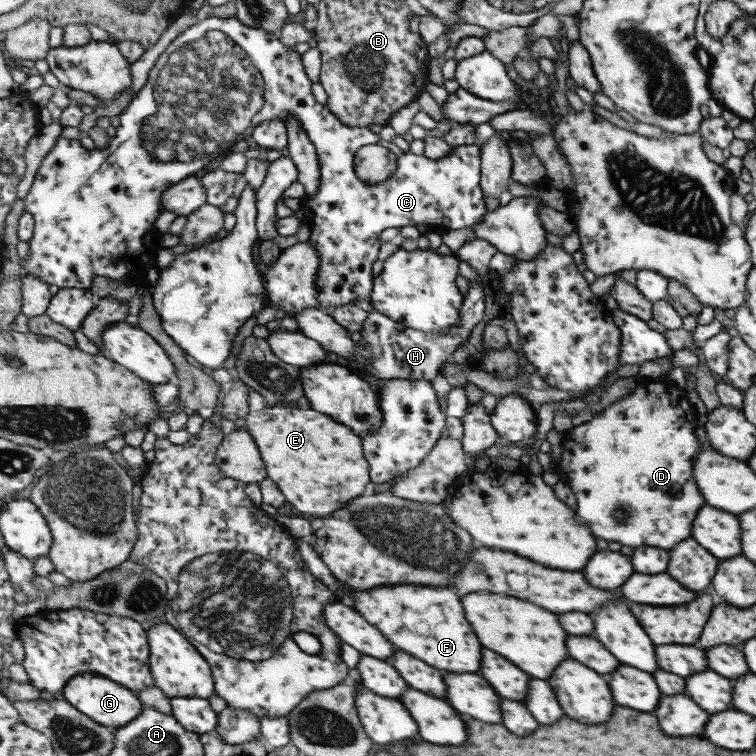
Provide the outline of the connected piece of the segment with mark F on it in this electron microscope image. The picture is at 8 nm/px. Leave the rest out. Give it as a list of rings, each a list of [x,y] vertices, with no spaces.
[[[385,585],[381,590],[355,590],[353,599],[361,615],[373,622],[397,648],[429,662],[430,666],[457,674],[480,674],[481,648],[477,634],[465,618],[462,597],[449,588]]]

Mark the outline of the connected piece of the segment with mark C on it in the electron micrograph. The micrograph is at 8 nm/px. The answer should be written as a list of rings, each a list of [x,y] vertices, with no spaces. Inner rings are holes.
[[[211,16],[203,19],[196,25],[191,26],[182,32],[165,50],[165,54],[161,55],[155,68],[151,72],[151,76],[147,85],[136,95],[131,105],[125,110],[125,115],[121,116],[120,125],[117,128],[116,136],[110,140],[110,145],[107,148],[95,148],[89,150],[83,146],[82,141],[78,139],[61,138],[58,139],[55,148],[45,157],[38,173],[36,174],[33,186],[29,195],[24,199],[25,211],[30,212],[35,219],[36,227],[33,238],[29,242],[29,256],[26,260],[21,261],[24,269],[23,271],[36,274],[42,278],[48,285],[54,284],[59,289],[80,288],[89,289],[89,284],[93,282],[93,276],[108,276],[115,280],[138,282],[141,287],[153,287],[153,284],[148,280],[148,268],[155,265],[155,258],[153,254],[163,250],[159,244],[160,234],[155,230],[153,224],[159,218],[159,214],[164,210],[164,194],[165,190],[172,189],[173,186],[184,181],[185,178],[192,177],[193,174],[201,172],[212,158],[225,158],[226,154],[233,154],[233,150],[237,150],[237,142],[241,139],[254,138],[254,131],[261,122],[271,120],[281,120],[287,122],[289,118],[297,118],[301,122],[301,126],[305,128],[307,136],[313,141],[313,144],[318,150],[318,155],[321,163],[321,190],[311,196],[311,198],[302,198],[301,209],[304,211],[304,221],[309,224],[311,230],[309,241],[313,246],[316,246],[317,252],[320,254],[320,273],[316,278],[316,289],[320,294],[320,306],[324,308],[336,308],[338,306],[348,305],[350,302],[356,300],[370,301],[371,293],[374,289],[374,281],[376,276],[373,276],[373,264],[379,258],[379,248],[381,248],[381,234],[387,228],[403,228],[403,226],[415,226],[422,231],[435,231],[441,233],[443,230],[459,230],[459,228],[468,229],[470,226],[479,225],[484,221],[484,216],[487,211],[487,204],[485,204],[485,196],[482,181],[482,147],[476,144],[458,146],[454,148],[447,156],[440,159],[427,158],[427,156],[417,155],[412,149],[403,151],[394,141],[383,140],[379,134],[371,132],[369,128],[353,128],[346,126],[341,120],[331,112],[331,109],[326,105],[319,104],[315,100],[313,94],[313,82],[309,80],[307,72],[303,70],[303,62],[301,62],[301,54],[297,50],[289,49],[284,45],[284,42],[279,37],[279,34],[267,32],[261,27],[253,28],[241,22],[237,17],[235,18],[219,18],[218,16]],[[365,145],[381,145],[389,148],[398,156],[397,172],[388,178],[385,182],[364,182],[363,178],[356,173],[356,154],[357,151]]]

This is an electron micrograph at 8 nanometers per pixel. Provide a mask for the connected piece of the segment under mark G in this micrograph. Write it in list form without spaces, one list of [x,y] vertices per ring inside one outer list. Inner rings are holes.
[[[91,673],[79,674],[73,678],[63,695],[73,706],[77,707],[77,710],[84,712],[103,726],[124,727],[131,721],[135,721],[144,710],[144,703],[137,692],[113,682],[112,679]]]

